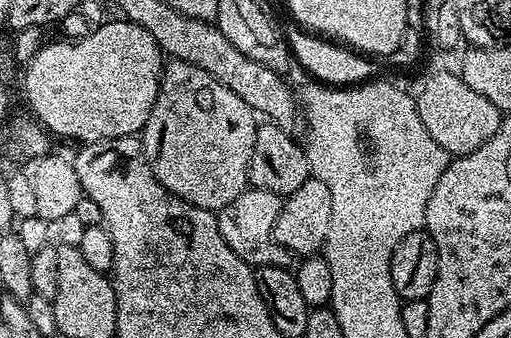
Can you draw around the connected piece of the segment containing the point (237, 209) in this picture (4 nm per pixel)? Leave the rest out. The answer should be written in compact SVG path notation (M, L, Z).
M249 186L241 195L234 197L234 201L230 201L230 205L220 208L216 215L218 229L222 233L226 245L230 245L230 249L234 249L234 253L238 253L238 257L242 257L242 261L246 261L249 265L262 267L274 265L275 267L291 268L293 266L292 252L276 243L276 239L272 236L274 225L278 221L281 202L281 196L270 193L266 189Z

